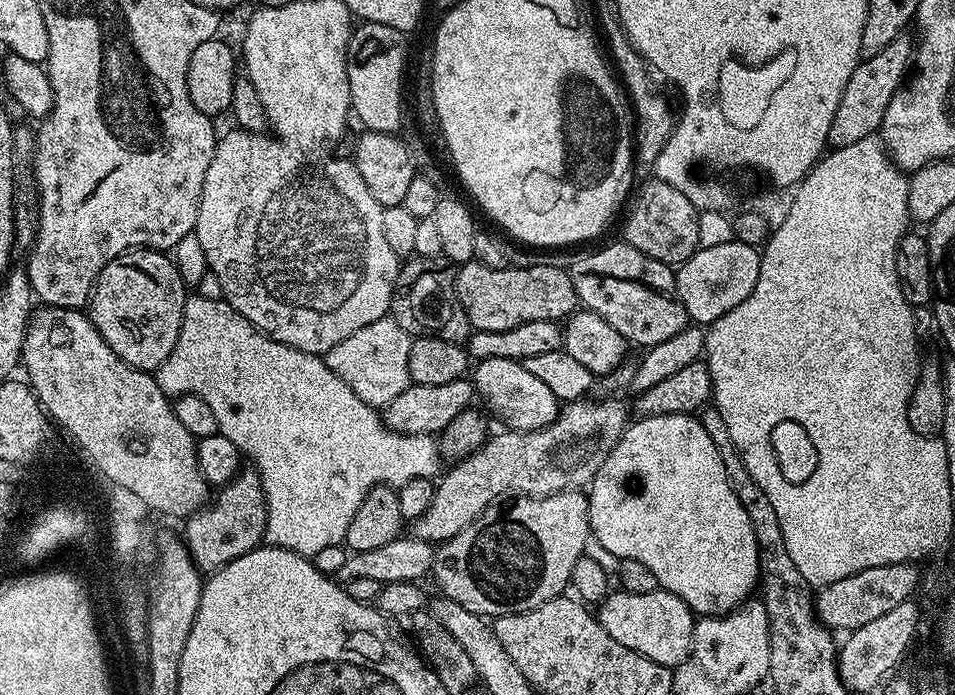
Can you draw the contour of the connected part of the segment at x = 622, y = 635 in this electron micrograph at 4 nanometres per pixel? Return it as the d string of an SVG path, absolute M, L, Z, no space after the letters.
M663 590L650 594L609 591L607 598L598 605L598 619L602 630L606 630L614 642L622 642L622 646L650 658L650 662L658 662L670 669L682 663L692 649L692 631L696 625L694 613L682 598Z

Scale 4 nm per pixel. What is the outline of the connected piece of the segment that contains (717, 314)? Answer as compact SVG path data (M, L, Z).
M735 238L728 240L703 245L675 271L676 294L683 302L689 319L701 326L712 324L738 303L744 302L757 285L761 269L759 249Z

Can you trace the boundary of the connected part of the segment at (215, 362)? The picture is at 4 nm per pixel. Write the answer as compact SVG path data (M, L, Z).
M192 294L185 299L182 330L178 334L178 342L174 342L174 350L170 350L170 358L162 362L162 366L156 369L154 375L160 389L170 398L178 396L202 398L202 402L206 402L210 410L214 410L219 435L230 438L230 442L234 442L236 449L246 457L247 463L248 460L252 463L249 465L260 475L264 501L268 507L263 543L273 548L285 548L300 556L312 558L318 554L318 550L323 550L326 546L343 545L346 530L358 506L362 504L362 498L366 498L368 491L376 484L399 486L410 482L410 478L436 478L441 475L442 453L439 443L431 435L411 436L390 430L384 425L381 413L371 408L366 402L362 402L362 398L358 398L358 394L354 394L354 390L350 390L350 386L346 386L346 382L342 382L342 378L338 378L338 374L334 374L334 370L330 370L330 366L326 366L326 362L317 353L303 352L272 340L269 336L259 332L245 316L238 314L238 310L234 310L223 298L215 300Z

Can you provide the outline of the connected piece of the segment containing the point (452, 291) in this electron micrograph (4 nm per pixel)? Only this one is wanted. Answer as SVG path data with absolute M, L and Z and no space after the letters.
M412 258L401 267L392 291L390 315L413 338L437 336L463 345L474 331L456 297L456 268L443 258Z

